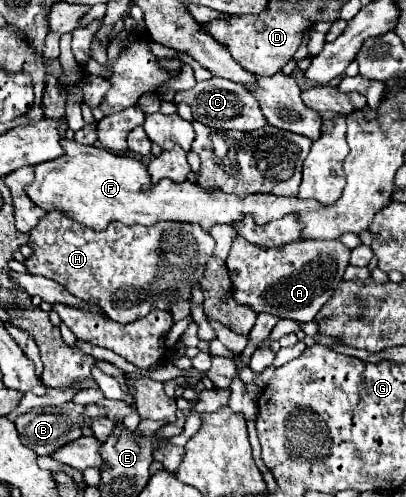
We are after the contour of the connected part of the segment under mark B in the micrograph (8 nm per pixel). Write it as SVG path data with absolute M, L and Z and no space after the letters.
M72 401L52 407L52 409L30 409L28 413L16 417L16 429L20 441L36 451L38 455L50 455L58 447L78 439L84 425L82 407Z

